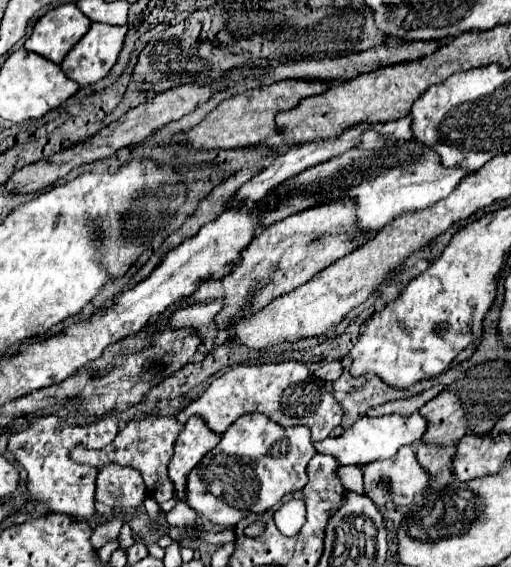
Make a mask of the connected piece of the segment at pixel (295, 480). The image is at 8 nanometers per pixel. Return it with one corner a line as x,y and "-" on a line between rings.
260,413
238,417
214,447
188,475
186,501
210,523
234,527
248,513
264,513
284,495
306,485
306,465
316,455
308,427
280,427

